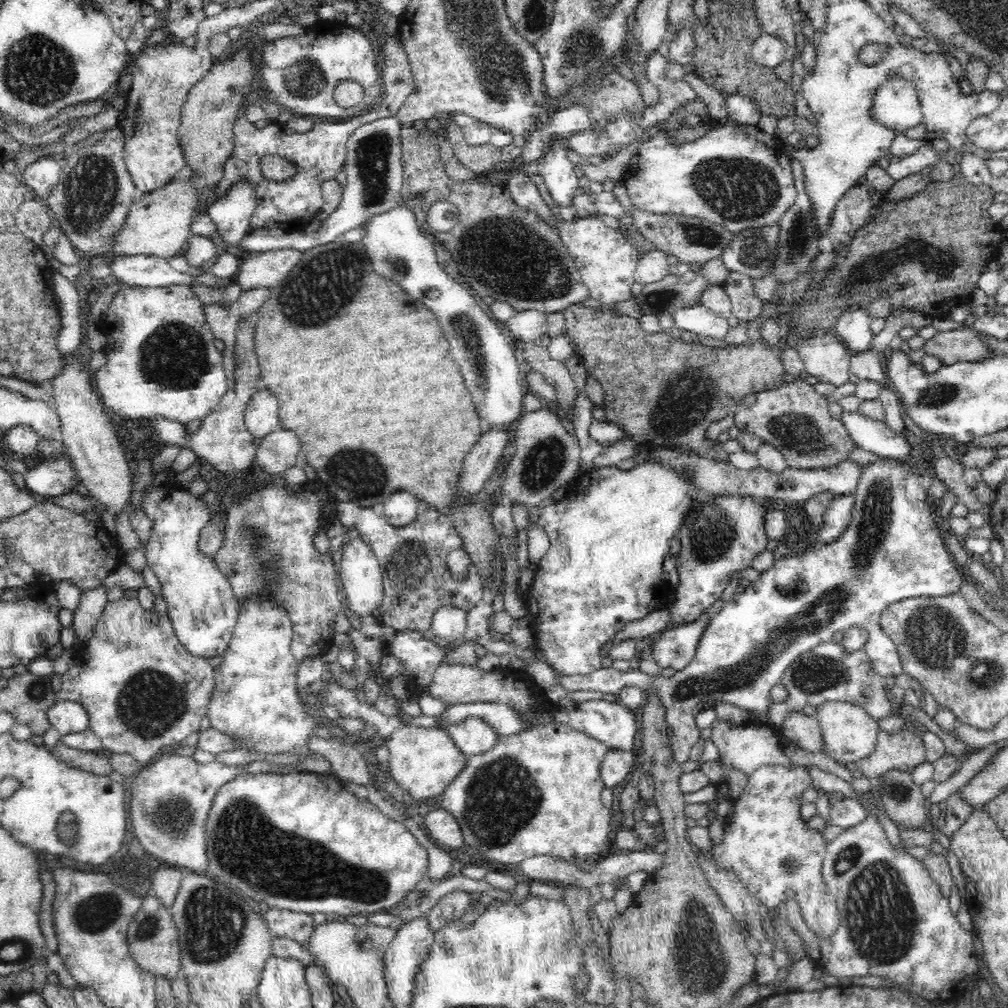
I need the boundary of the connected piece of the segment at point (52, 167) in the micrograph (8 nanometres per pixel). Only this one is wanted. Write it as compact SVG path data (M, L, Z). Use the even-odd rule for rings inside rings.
M40 157L19 172L19 177L29 186L31 195L45 203L47 196L59 183L61 167L52 157Z

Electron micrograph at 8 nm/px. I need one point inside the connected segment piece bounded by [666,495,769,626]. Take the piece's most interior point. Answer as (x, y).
(721, 538)

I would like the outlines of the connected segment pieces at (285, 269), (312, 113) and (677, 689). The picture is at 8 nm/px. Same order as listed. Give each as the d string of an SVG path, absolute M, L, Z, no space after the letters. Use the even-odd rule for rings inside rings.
M293 248L250 253L241 262L236 280L244 291L258 287L273 289L298 264L301 254Z
M317 21L305 34L278 38L264 46L262 78L274 94L275 102L302 117L319 120L345 120L360 116L379 101L380 75L368 37L358 28L336 21ZM342 82L358 82L364 88L362 102L352 108L336 104L334 92Z
M896 460L864 464L864 472L861 472L860 466L860 482L856 488L852 519L844 534L834 542L814 544L800 554L791 553L786 558L776 559L774 565L762 573L756 582L746 583L744 592L735 593L730 601L723 604L716 616L709 618L694 658L686 668L676 671L673 676L650 676L639 669L622 672L611 666L600 667L590 674L559 675L558 683L569 692L596 690L602 694L616 695L620 689L627 686L654 691L660 703L664 705L673 758L676 762L686 762L690 756L690 749L700 740L700 729L696 728L692 712L694 706L706 700L726 700L751 712L756 722L769 724L770 716L767 712L772 704L770 690L780 682L788 665L804 652L809 652L826 641L832 641L836 632L844 634L853 626L866 629L869 633L868 641L863 648L870 662L874 664L876 672L885 678L897 677L904 673L898 649L879 625L881 612L889 604L904 599L956 594L962 581L967 579L957 570L946 542L942 542L940 538L937 523L932 518L932 510L928 508L926 488L933 484L930 474L914 476L908 470L908 464L900 464Z

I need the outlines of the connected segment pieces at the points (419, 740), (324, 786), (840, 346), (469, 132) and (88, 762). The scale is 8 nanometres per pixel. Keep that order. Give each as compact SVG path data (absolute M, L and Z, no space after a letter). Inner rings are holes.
M400 724L400 728L396 728L387 737L385 745L389 750L390 779L396 781L404 792L408 792L416 803L439 799L463 771L468 758L456 748L455 741L449 736L447 729L440 730L436 727Z
M290 772L290 774L238 774L230 783L224 784L216 793L210 812L204 823L207 837L207 861L206 875L215 881L228 884L242 897L249 896L256 903L266 902L269 907L282 910L314 914L336 914L336 916L371 915L375 912L386 912L395 904L398 904L408 892L422 878L427 876L429 867L428 851L420 845L413 833L401 822L389 819L384 813L368 802L362 802L362 798L346 791L346 786L338 777L330 773L316 774L312 772Z
M826 334L826 336L812 336L808 340L796 342L796 350L802 356L805 371L815 376L817 382L828 382L834 386L842 386L850 378L849 360L852 353L840 338ZM820 340L832 340L822 344Z
M454 113L452 119L460 125L466 142L472 147L492 146L492 148L505 148L513 144L513 135L510 132L494 128L464 113Z
M58 742L51 748L57 759L66 763L72 768L96 773L98 776L109 776L112 770L112 763L108 759L108 754L101 752L81 751L77 748L70 748L62 742Z

